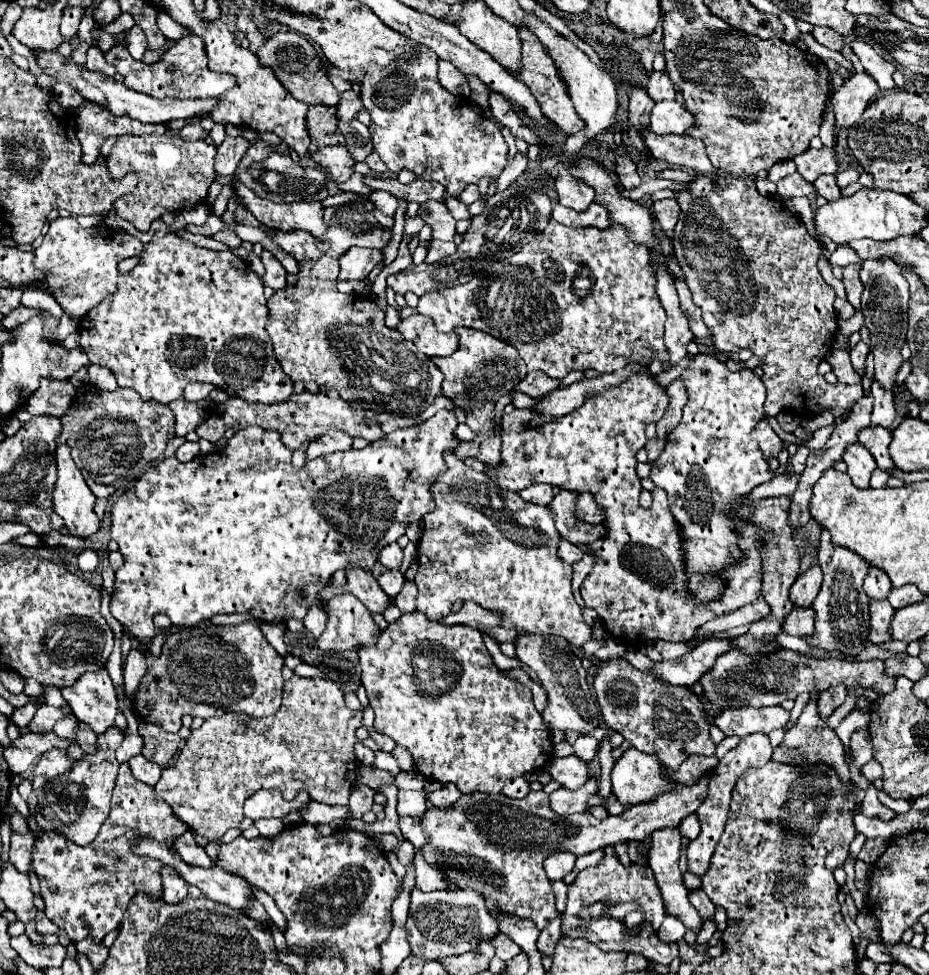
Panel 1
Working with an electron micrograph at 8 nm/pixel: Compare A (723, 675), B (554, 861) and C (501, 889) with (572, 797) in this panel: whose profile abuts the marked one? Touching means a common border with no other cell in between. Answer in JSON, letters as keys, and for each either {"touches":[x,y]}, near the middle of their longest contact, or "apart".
{"A":"apart","B":"apart","C":{"touches":[562,813]}}

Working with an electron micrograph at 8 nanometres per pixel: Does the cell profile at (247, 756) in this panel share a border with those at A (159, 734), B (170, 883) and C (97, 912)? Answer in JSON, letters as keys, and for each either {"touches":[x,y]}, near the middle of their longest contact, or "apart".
{"A":{"touches":[173,756]},"B":"apart","C":{"touches":[172,809]}}

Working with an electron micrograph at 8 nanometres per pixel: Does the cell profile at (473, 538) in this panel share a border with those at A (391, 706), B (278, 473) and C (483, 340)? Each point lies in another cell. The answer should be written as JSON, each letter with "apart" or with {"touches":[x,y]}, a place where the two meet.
{"A":{"touches":[427,616]},"B":{"touches":[435,483]},"C":{"touches":[457,456]}}

